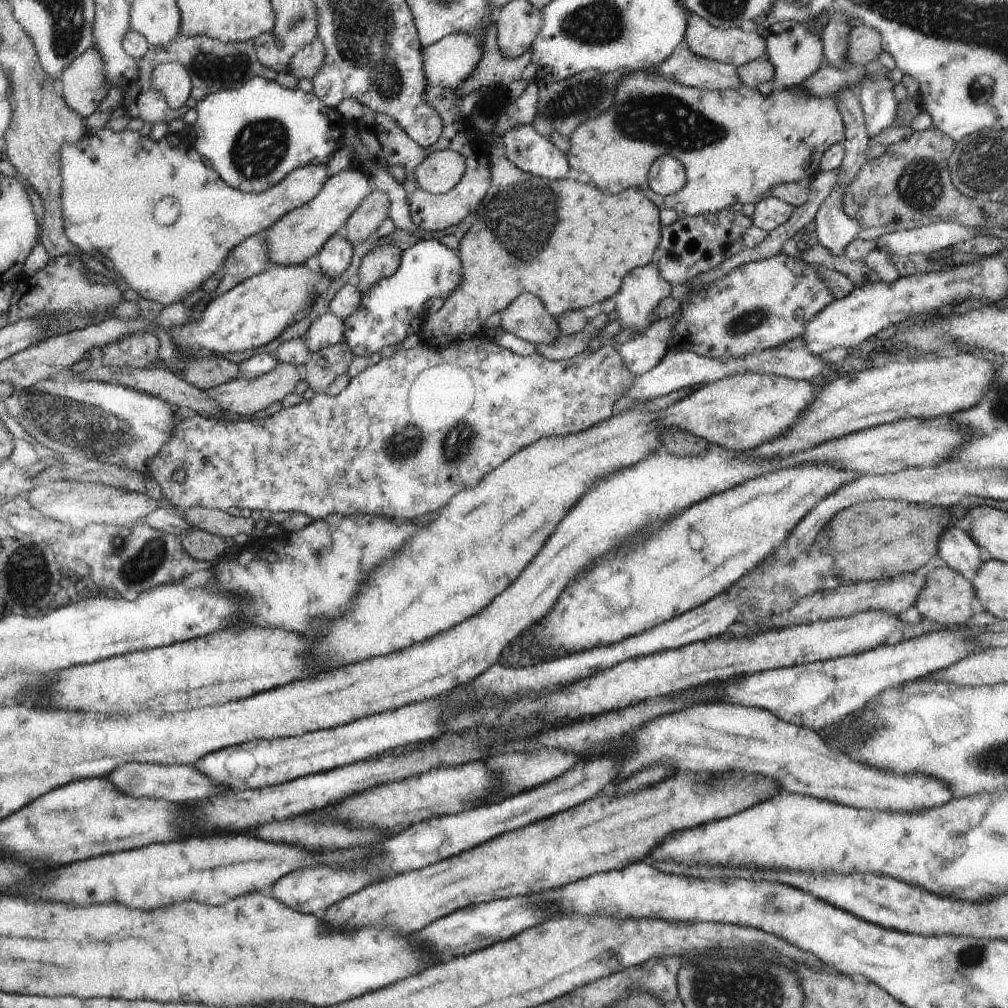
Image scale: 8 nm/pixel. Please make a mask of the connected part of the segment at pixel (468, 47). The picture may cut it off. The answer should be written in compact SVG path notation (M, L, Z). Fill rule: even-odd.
M456 33L423 47L426 86L455 91L472 74L482 58L483 42L478 35Z

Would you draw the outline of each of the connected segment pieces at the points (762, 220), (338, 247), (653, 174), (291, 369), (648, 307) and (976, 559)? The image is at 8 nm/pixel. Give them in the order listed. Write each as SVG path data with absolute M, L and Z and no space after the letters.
M768 197L755 204L755 211L751 216L753 226L770 232L784 224L792 213L794 207L776 197Z
M343 233L333 234L317 254L321 272L330 280L340 277L350 266L352 254L353 246Z
M670 155L658 157L652 163L647 179L650 188L660 194L676 192L688 182L683 164Z
M280 362L272 371L264 373L255 379L232 379L227 383L218 385L204 392L217 402L221 411L226 413L236 412L236 414L241 414L242 416L250 416L250 414L256 414L256 412L268 408L268 406L274 404L274 402L282 402L288 394L294 392L295 386L300 380L297 367L298 366L294 366L290 363Z
M655 262L628 272L614 298L621 328L634 328L638 336L648 325L651 326L651 322L658 320L654 308L671 296L671 287L660 276Z
M946 523L937 540L937 554L956 572L969 581L982 564L982 550L970 535L954 523Z

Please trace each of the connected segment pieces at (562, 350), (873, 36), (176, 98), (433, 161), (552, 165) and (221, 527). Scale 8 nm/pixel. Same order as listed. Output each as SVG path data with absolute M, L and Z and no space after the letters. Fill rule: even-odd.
M585 331L573 335L560 334L550 344L536 345L537 353L551 361L563 361L579 355L590 346L591 336Z
M855 23L848 39L846 63L867 65L876 62L882 52L880 33L868 25Z
M178 61L164 63L151 74L153 87L167 100L171 109L179 109L188 102L191 93L191 69Z
M446 149L431 152L414 171L414 177L420 188L435 196L441 196L460 182L466 169L465 158L453 150Z
M533 124L518 125L501 134L508 160L534 176L566 179L570 166L565 154L552 141L542 136Z
M194 507L182 512L183 517L192 527L223 537L234 537L236 534L240 534L240 532L246 532L250 536L255 526L250 517L233 517L227 511L218 509Z

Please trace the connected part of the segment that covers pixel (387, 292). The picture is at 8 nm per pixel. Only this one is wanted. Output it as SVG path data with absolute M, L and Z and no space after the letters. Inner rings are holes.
M421 239L414 246L406 249L401 256L398 270L389 277L380 279L372 288L362 293L360 306L353 315L343 322L346 326L345 343L355 356L374 358L374 354L386 345L401 347L403 340L410 335L418 335L424 322L425 304L430 299L446 300L449 294L463 280L463 268L459 256L452 249L437 239Z

